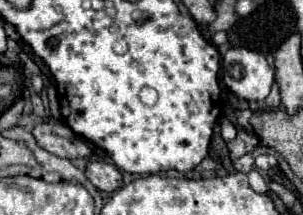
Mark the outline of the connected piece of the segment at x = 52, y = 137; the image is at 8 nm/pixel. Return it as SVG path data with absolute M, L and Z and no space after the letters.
M43 122L33 128L33 136L41 148L47 152L75 160L75 158L89 158L93 152L85 140L81 140L69 126L63 122Z

